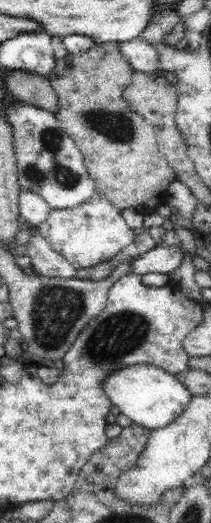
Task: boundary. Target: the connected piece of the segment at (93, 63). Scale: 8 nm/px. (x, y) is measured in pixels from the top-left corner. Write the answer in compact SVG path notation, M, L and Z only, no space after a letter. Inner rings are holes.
M114 42L114 44L96 44L92 50L78 56L66 54L64 58L56 58L54 72L48 74L48 80L58 96L58 110L54 114L60 120L64 132L74 140L78 150L84 154L84 164L96 184L96 192L106 196L122 212L142 208L142 212L150 216L154 208L168 202L170 198L168 188L176 180L176 174L168 164L168 160L164 158L164 154L160 154L154 126L140 114L136 114L124 100L124 92L130 86L134 72L136 70L132 70L130 62L122 54L120 44Z

